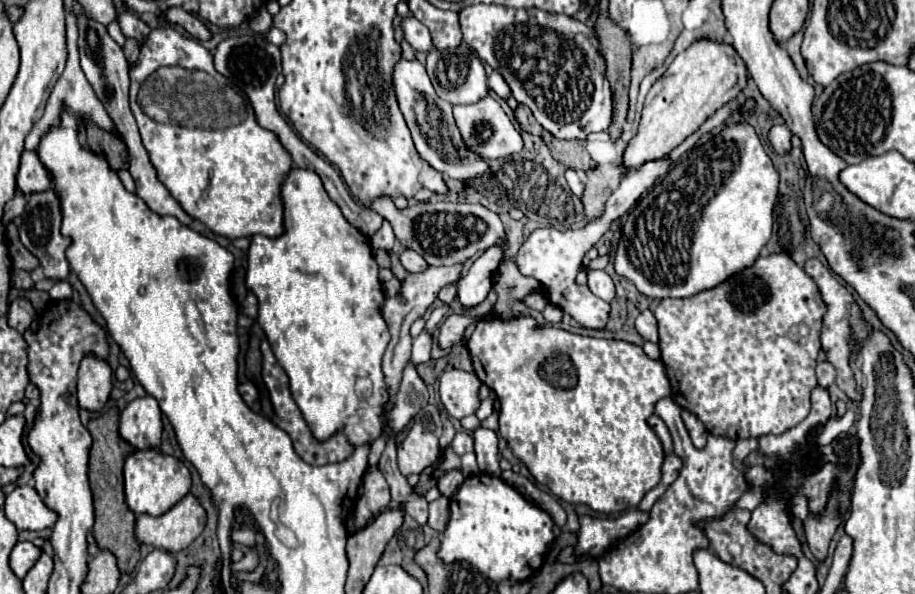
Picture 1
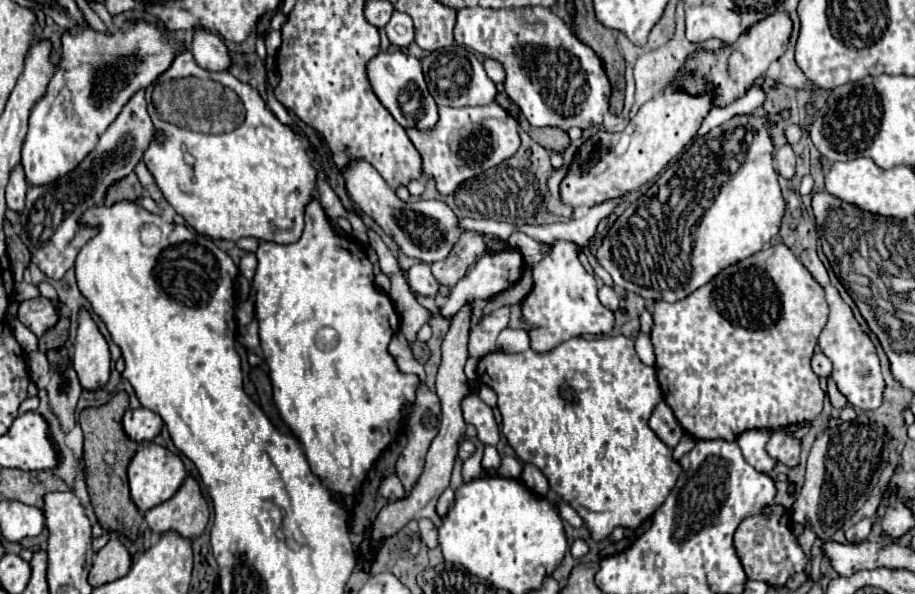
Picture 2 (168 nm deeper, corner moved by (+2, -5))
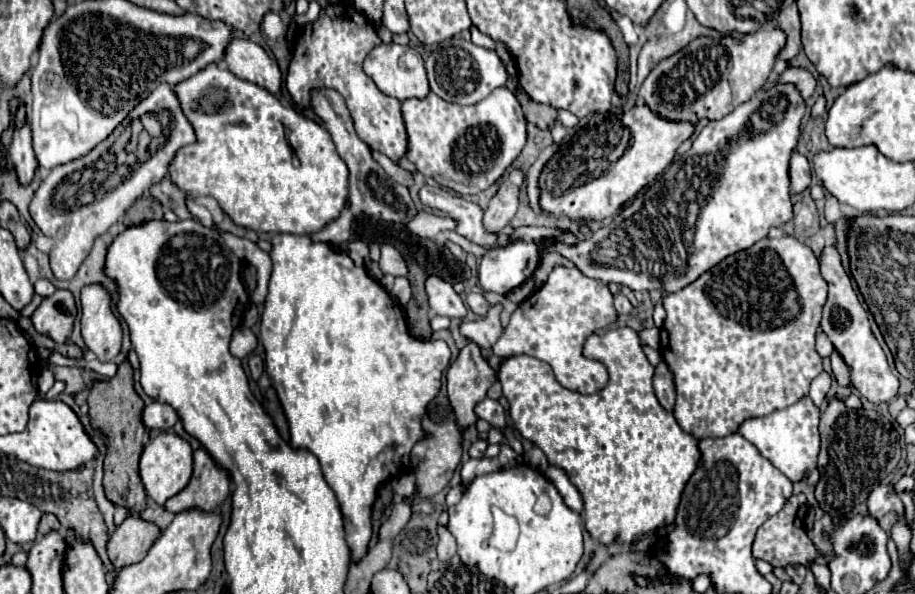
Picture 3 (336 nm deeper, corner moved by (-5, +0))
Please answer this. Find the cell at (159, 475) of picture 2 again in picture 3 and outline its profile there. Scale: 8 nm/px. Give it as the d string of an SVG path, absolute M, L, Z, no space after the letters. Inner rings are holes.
M160 433L146 447L140 457L140 477L146 489L146 495L152 497L158 505L164 505L166 499L180 493L192 475L192 449L188 441L180 439L176 433Z

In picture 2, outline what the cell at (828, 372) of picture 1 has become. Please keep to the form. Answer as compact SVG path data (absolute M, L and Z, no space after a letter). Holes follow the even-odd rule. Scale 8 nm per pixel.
M815 352L811 358L811 368L817 376L829 376L831 374L831 360L823 352Z

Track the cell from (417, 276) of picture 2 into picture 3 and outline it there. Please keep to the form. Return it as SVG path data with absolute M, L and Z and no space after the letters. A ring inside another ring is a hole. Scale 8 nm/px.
M428 275L426 277L426 295L430 309L436 315L446 315L450 319L464 319L466 307L460 299L460 295L452 289L452 285L438 277L438 275Z

